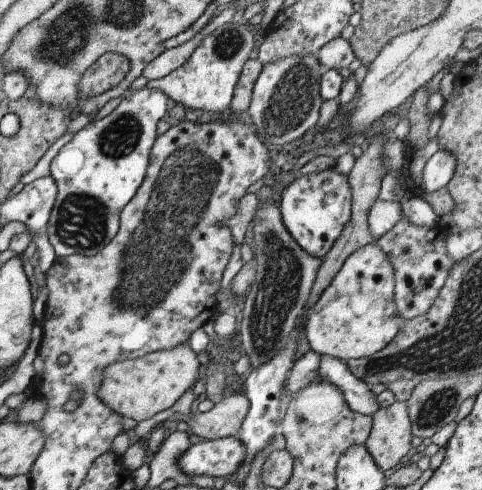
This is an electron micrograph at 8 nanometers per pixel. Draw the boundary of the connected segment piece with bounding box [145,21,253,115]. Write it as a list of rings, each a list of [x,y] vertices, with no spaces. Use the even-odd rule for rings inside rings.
[[[226,22],[204,36],[183,64],[160,79],[148,80],[145,87],[161,91],[170,104],[182,104],[183,107],[200,108],[207,112],[211,110],[220,115],[229,109],[235,83],[251,48],[253,35],[249,24]]]

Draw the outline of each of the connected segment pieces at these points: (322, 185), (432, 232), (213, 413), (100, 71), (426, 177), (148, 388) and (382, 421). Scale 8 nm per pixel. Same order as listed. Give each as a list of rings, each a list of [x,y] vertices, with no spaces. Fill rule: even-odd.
[[[332,168],[319,174],[297,177],[281,191],[277,209],[284,227],[301,250],[310,257],[320,259],[326,255],[349,220],[350,196],[346,175],[337,174]]]
[[[402,214],[402,217],[393,225],[391,230],[375,240],[379,248],[388,256],[388,262],[391,263],[394,270],[393,300],[401,321],[414,319],[414,316],[425,314],[438,295],[438,290],[442,288],[443,283],[446,281],[450,268],[455,264],[448,258],[444,249],[444,238],[448,234],[449,231],[441,225],[433,229],[412,226]]]
[[[231,393],[215,403],[209,411],[174,413],[167,419],[178,422],[183,420],[188,432],[203,440],[235,437],[248,410],[247,397],[243,394]]]
[[[117,53],[102,54],[83,72],[76,88],[83,99],[101,94],[116,85],[125,76],[128,60]]]
[[[437,150],[425,162],[421,172],[421,190],[430,193],[446,186],[454,173],[456,165],[452,152]]]
[[[188,342],[162,351],[148,352],[146,355],[125,359],[103,367],[98,384],[98,396],[104,405],[121,416],[131,418],[135,422],[147,420],[153,414],[169,408],[195,382],[195,379],[197,380],[201,376],[200,368],[200,357],[193,353]]]
[[[395,400],[371,415],[372,425],[364,445],[379,470],[391,470],[409,452],[410,420],[405,402]]]

